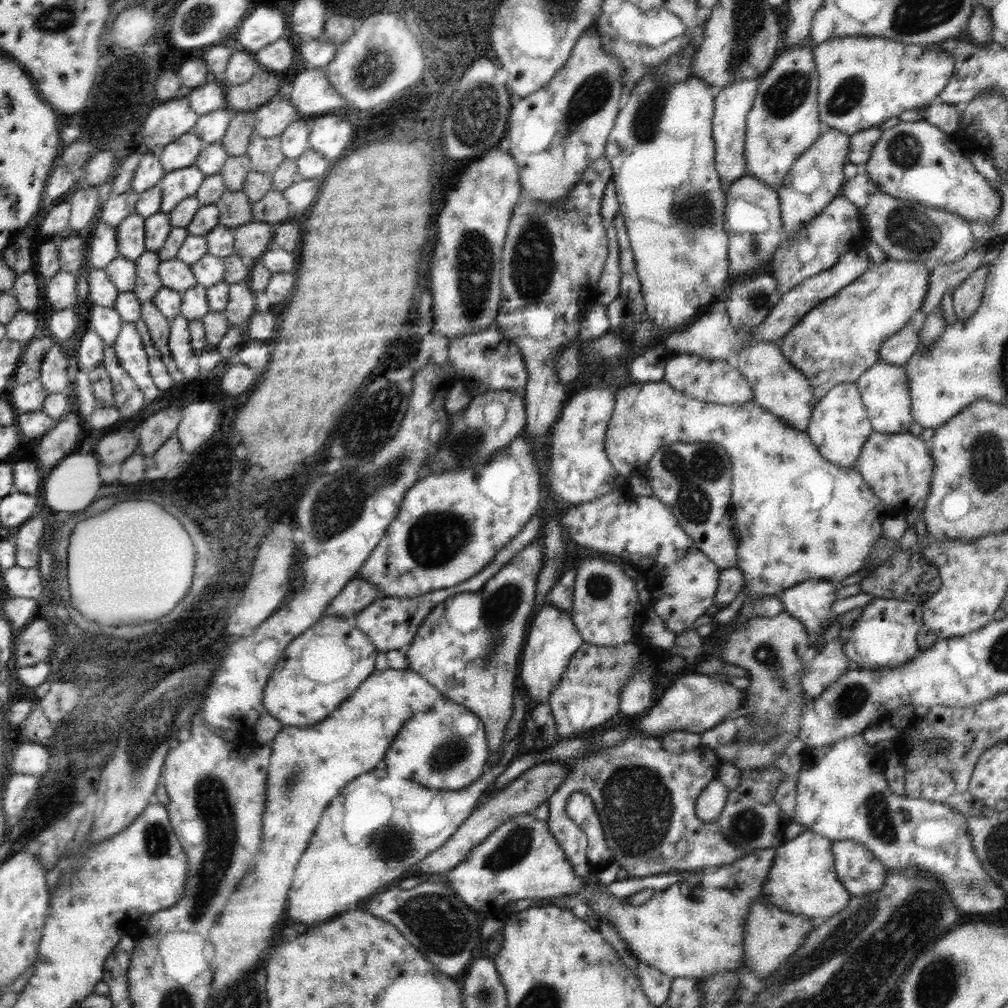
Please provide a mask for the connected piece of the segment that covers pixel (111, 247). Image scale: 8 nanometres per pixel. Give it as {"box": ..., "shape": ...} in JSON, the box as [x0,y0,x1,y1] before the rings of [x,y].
{"box":[86,222,120,269],"shape":[[[100,222],[91,236],[90,250],[86,252],[86,256],[94,267],[104,269],[114,258],[120,256],[115,228]]]}

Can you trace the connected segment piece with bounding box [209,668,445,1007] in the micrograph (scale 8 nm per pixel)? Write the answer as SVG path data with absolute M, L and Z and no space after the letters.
M410 668L375 670L324 720L301 727L283 725L275 738L270 741L272 752L265 784L267 793L265 794L266 808L262 814L262 842L254 858L254 870L247 870L243 874L230 894L226 906L217 916L216 923L209 930L209 941L214 945L214 958L211 960L213 981L211 982L210 1007L218 1004L220 994L224 990L234 986L242 978L246 978L247 972L257 970L273 952L272 944L276 934L274 925L284 914L282 908L286 904L286 892L290 890L298 860L308 848L310 837L314 834L326 805L354 776L360 776L362 772L368 772L380 766L378 762L383 760L383 755L394 737L401 731L404 723L417 712L426 712L445 699L440 693L437 688Z

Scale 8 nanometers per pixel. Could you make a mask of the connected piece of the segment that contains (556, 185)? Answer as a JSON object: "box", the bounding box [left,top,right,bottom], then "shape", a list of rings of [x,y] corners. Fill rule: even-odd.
{"box":[505,26,625,207],"shape":[[[591,26],[576,41],[566,65],[552,77],[552,81],[540,91],[512,104],[505,144],[518,165],[521,197],[554,207],[566,201],[566,195],[581,179],[582,173],[595,160],[605,156],[608,136],[614,127],[618,111],[625,99],[622,87],[622,63],[602,48],[597,30]]]}

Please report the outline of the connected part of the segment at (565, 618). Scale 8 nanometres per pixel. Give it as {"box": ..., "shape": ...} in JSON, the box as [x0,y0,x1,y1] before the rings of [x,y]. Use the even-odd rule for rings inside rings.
{"box":[518,601,583,705],"shape":[[[547,601],[533,616],[525,638],[525,645],[519,660],[518,683],[534,705],[548,701],[554,687],[560,683],[569,660],[583,643],[576,630],[572,616],[560,611]]]}

